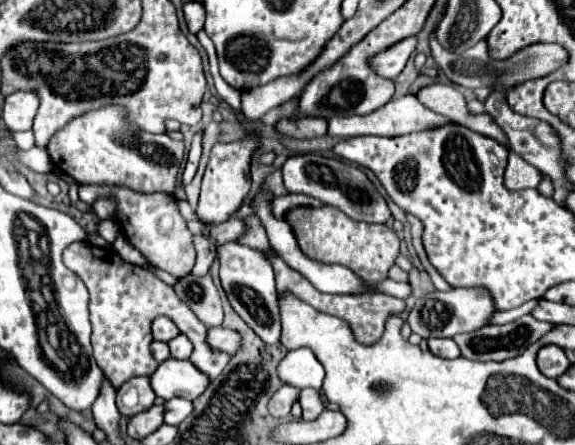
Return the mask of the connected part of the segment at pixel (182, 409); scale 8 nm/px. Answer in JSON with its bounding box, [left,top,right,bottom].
[163,399,193,425]

